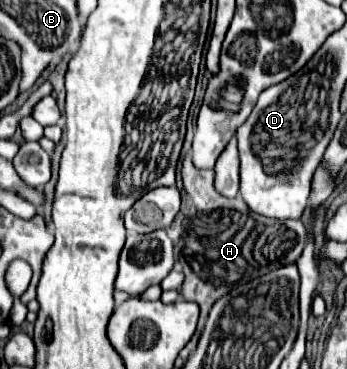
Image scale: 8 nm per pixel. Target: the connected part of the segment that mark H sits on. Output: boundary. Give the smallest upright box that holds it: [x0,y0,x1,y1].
[179,157,307,317]

